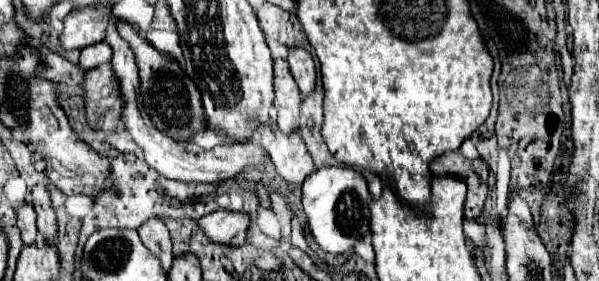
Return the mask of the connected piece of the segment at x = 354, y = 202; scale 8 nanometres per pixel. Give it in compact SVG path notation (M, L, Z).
M344 166L314 170L302 184L302 206L316 244L334 256L350 256L354 244L370 232L370 192L360 172Z

